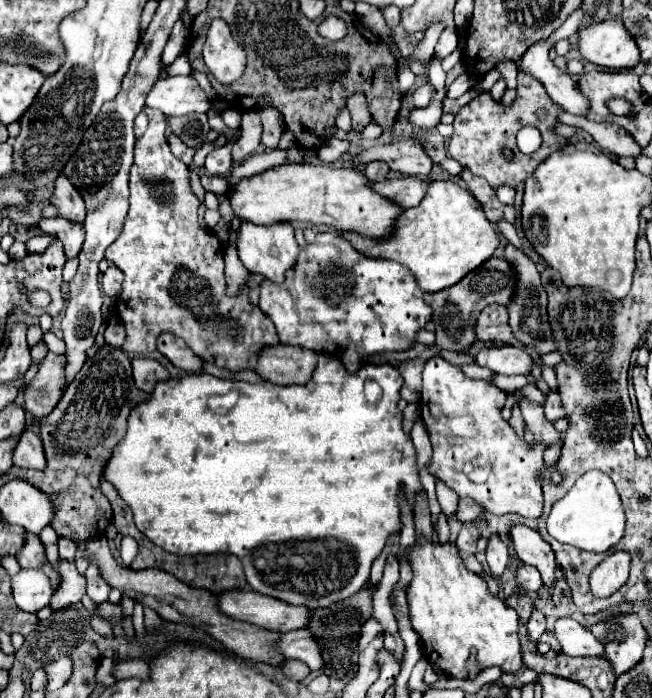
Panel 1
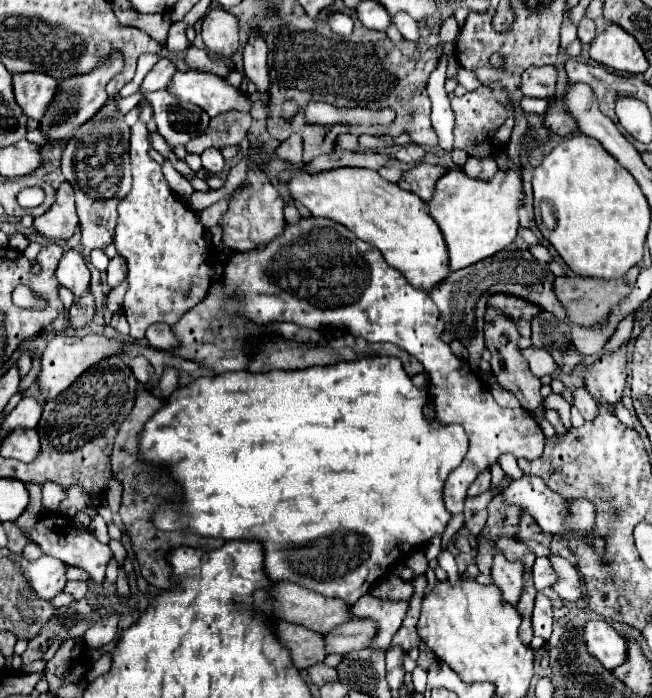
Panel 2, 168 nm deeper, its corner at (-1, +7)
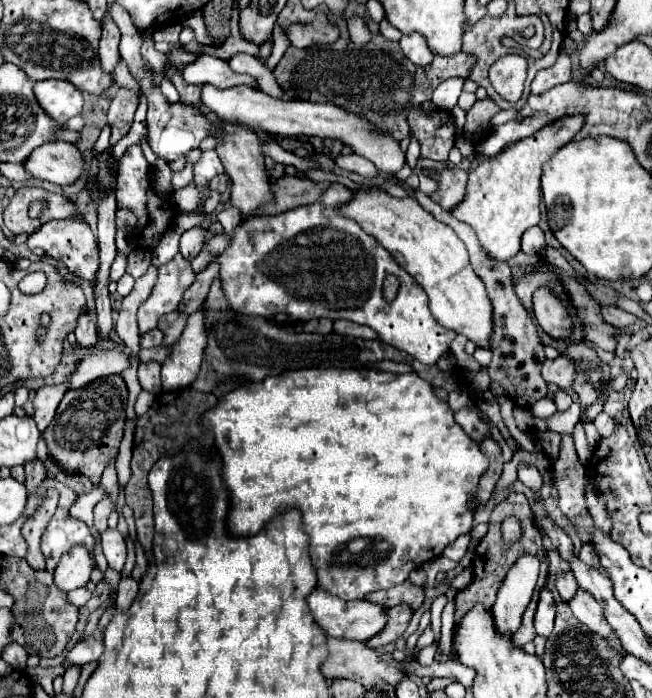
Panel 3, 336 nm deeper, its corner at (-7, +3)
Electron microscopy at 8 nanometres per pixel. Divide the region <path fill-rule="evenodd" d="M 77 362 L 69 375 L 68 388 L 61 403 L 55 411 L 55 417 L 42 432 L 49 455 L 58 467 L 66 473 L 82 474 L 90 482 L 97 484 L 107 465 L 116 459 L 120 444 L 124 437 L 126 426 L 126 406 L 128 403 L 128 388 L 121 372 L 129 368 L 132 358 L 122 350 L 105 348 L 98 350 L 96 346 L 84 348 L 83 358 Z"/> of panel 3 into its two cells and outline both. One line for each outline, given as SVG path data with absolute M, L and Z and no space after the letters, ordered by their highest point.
M96 346L84 348L83 358L77 362L73 372L69 375L68 388L82 388L110 374L121 374L129 368L132 358L122 350L105 348L98 350Z
M121 374L93 380L82 388L65 392L55 417L42 432L49 455L66 473L82 474L97 484L107 465L116 459L126 426L128 388Z

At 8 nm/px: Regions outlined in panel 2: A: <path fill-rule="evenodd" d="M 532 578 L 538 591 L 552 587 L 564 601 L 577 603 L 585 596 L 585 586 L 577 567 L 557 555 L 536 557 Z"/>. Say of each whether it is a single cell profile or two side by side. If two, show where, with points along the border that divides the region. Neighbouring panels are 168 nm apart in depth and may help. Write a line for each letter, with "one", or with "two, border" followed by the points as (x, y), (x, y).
A: two, border (547, 557), (551, 560), (552, 567), (557, 576), (557, 581), (552, 587)

